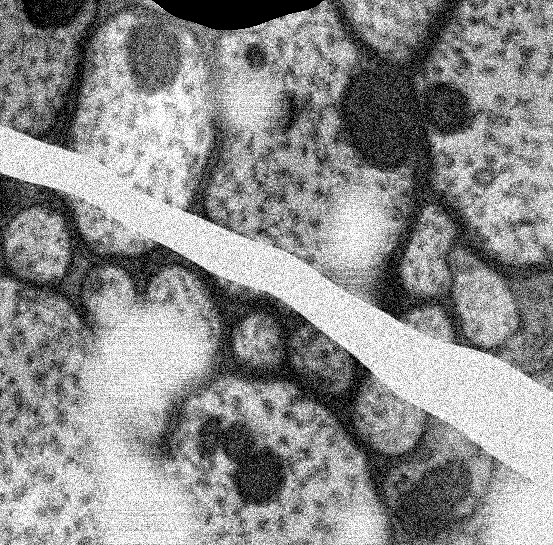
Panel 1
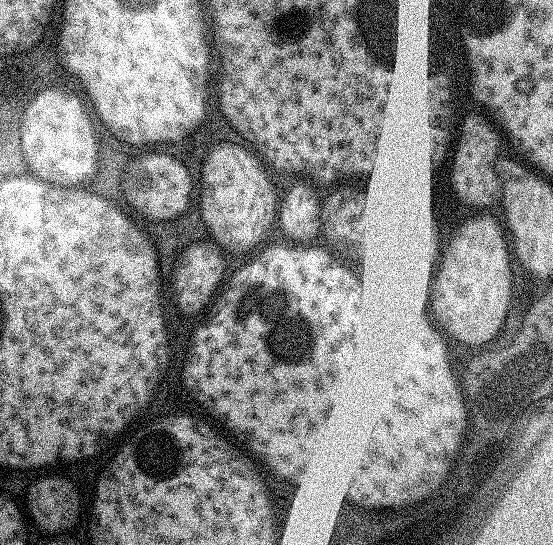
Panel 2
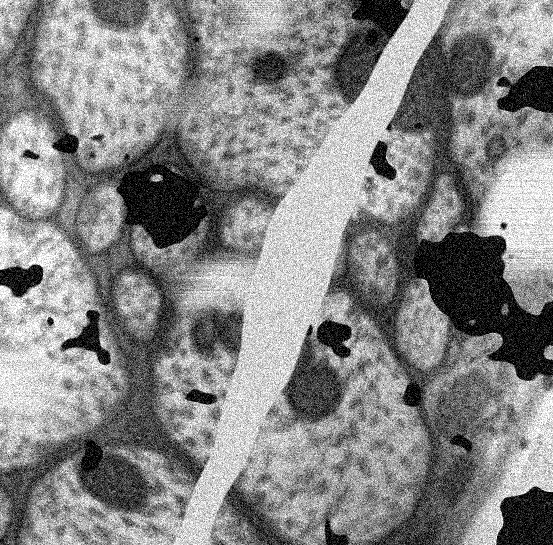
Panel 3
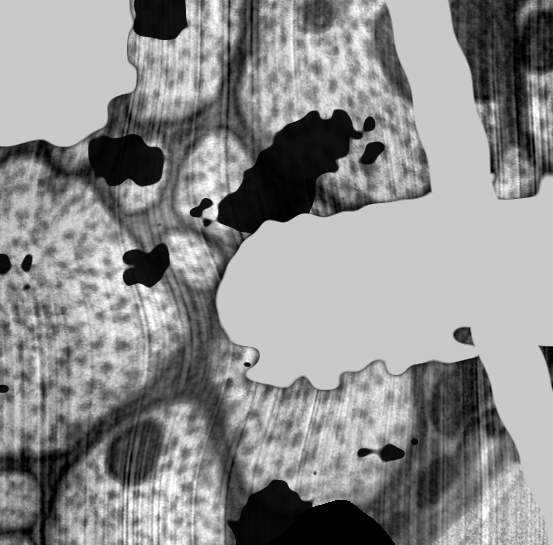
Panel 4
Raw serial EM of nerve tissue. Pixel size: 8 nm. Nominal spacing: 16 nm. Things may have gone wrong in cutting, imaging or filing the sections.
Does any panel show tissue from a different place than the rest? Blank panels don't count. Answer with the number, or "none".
none

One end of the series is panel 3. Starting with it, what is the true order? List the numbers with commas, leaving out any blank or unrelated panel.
3, 4, 2, 1

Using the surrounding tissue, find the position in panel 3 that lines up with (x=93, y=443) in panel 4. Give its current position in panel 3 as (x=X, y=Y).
(x=60, y=461)

